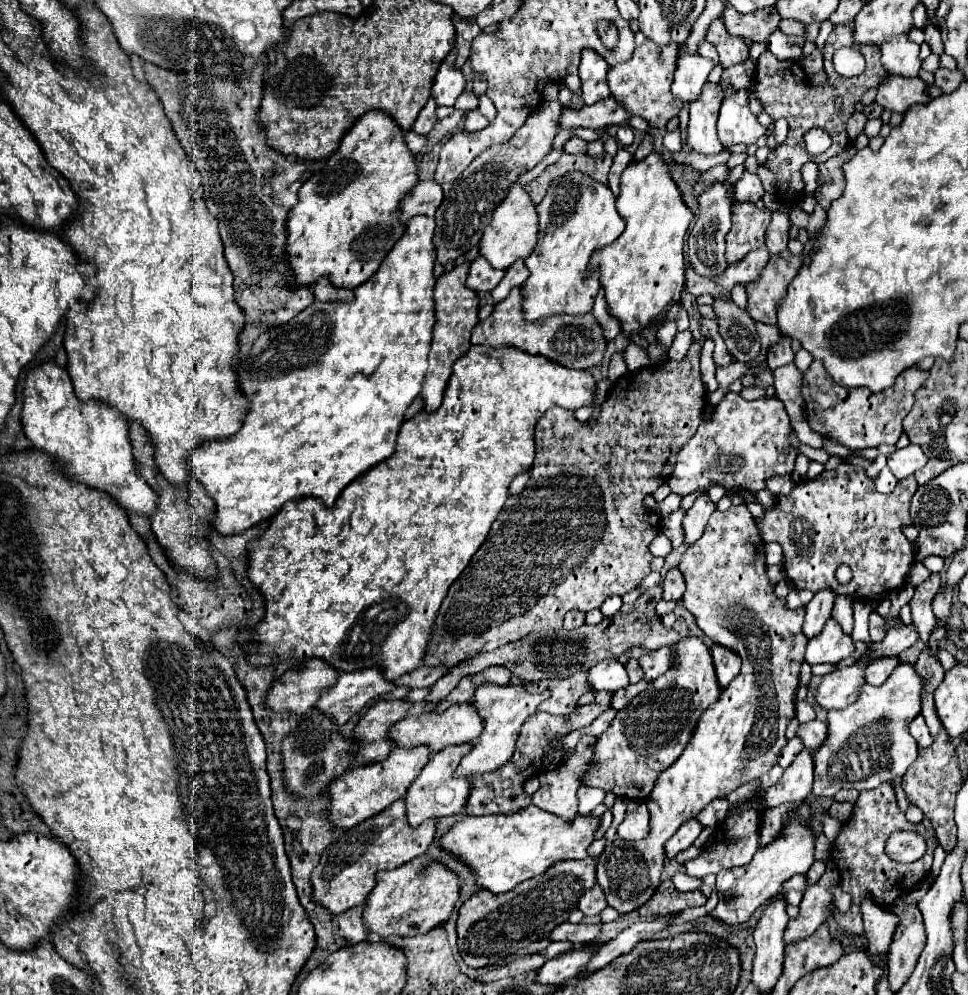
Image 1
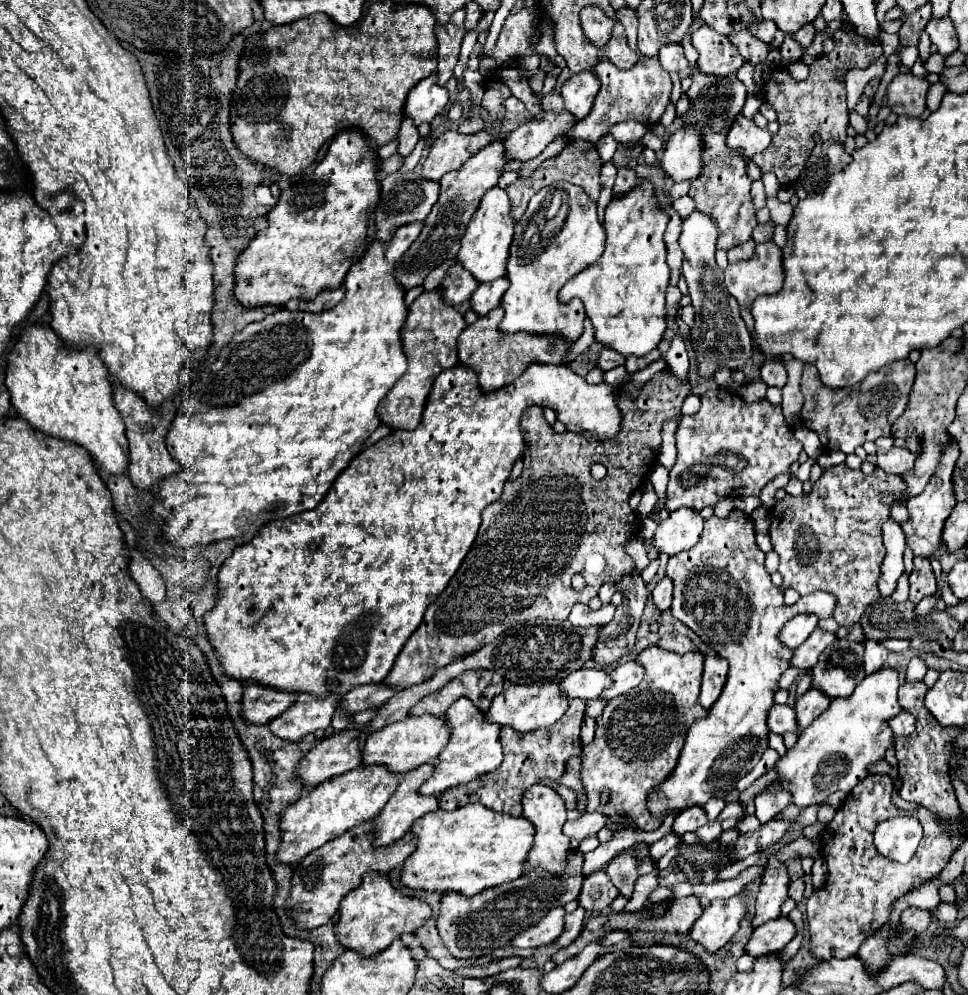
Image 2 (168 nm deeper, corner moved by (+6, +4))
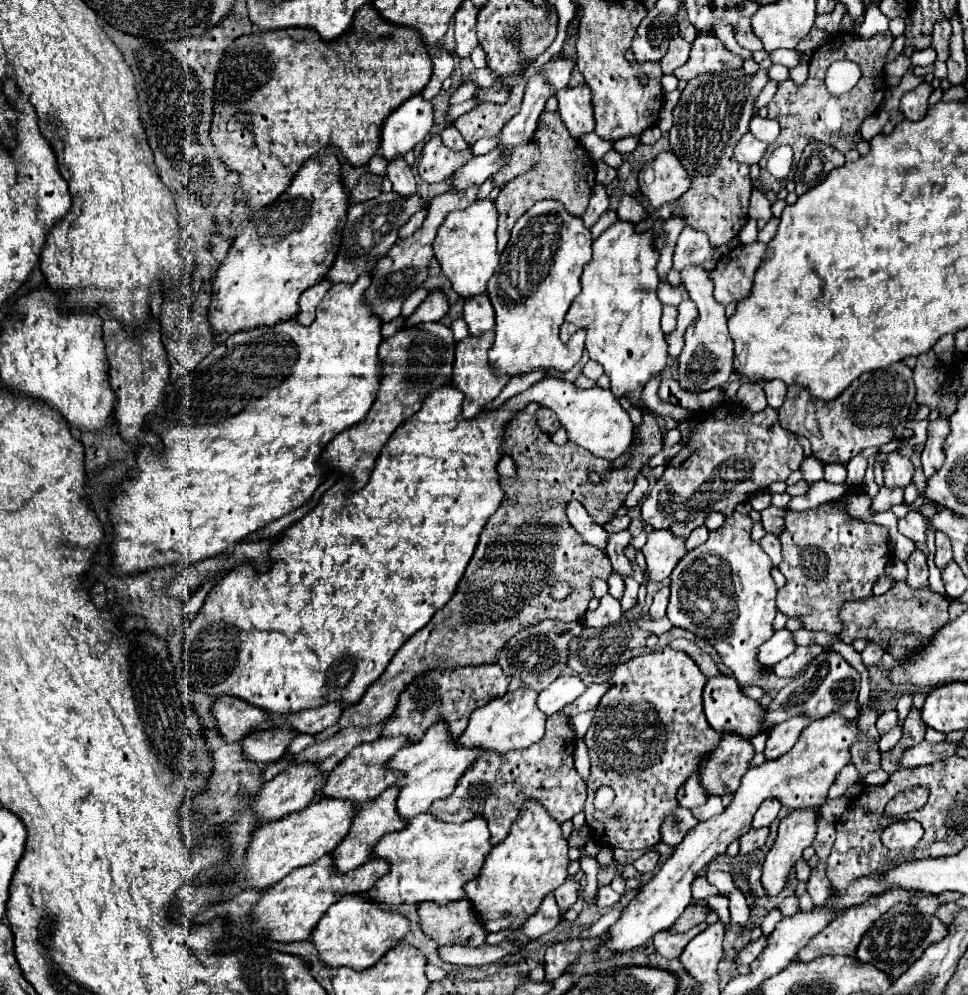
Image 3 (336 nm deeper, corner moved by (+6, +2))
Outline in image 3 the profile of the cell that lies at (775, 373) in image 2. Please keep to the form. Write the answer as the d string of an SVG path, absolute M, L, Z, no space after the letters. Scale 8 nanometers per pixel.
M766 382L764 392L766 392L766 398L768 398L768 406L774 408L774 410L780 410L780 406L784 404L784 398L786 398L784 382Z

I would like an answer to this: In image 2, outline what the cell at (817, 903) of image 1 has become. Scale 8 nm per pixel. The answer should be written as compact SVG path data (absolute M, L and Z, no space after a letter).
M782 916L776 920L768 920L768 924L762 924L754 930L750 942L746 944L746 952L750 956L766 956L768 952L782 950L792 938L796 936L796 924L790 922L790 918Z

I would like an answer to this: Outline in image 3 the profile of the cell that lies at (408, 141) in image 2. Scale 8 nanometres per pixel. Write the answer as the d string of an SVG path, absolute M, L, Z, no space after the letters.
M396 158L396 162L388 164L388 178L392 182L392 190L400 196L412 196L416 192L416 180L414 174L410 170L410 166L406 166L404 158Z

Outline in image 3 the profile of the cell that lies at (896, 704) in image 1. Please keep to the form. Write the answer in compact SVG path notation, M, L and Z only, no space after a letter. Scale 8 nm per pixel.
M830 714L820 722L810 722L802 730L798 742L792 746L790 752L786 752L778 760L768 760L756 768L750 768L744 774L742 784L736 790L734 800L728 804L728 808L720 816L714 816L692 828L684 836L684 842L680 842L674 848L672 856L658 868L654 878L644 884L640 892L630 900L630 904L622 910L620 918L608 928L608 940L598 948L598 958L608 960L618 952L634 950L642 946L648 938L652 938L656 932L668 930L668 926L672 926L680 918L684 908L690 904L692 882L698 872L708 866L716 856L724 854L734 840L738 840L750 830L752 816L758 810L758 804L764 802L764 798L776 798L782 806L790 810L822 804L838 772L850 762L848 748L856 740L856 734L856 722L844 722L840 714Z

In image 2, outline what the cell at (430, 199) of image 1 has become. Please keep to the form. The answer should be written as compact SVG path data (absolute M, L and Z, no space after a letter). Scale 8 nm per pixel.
M416 172L388 174L382 178L380 188L382 188L382 196L380 196L380 206L376 208L376 226L378 226L376 238L378 240L390 240L400 226L404 226L408 222L424 220L440 194L438 182L426 180L426 178L418 176Z

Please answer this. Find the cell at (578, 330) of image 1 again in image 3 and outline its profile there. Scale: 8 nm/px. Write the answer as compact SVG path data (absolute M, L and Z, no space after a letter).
M482 334L480 338L472 338L466 336L464 340L460 340L456 344L456 358L454 358L454 372L452 372L452 384L464 392L464 402L462 402L462 418L476 418L480 414L480 410L492 402L500 390L506 386L506 382L510 378L496 378L496 374L492 374L492 366L486 362L486 352L492 348L492 334Z

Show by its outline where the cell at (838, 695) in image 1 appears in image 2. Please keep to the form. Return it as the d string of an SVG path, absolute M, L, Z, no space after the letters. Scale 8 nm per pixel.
M810 688L806 694L802 694L796 700L796 708L794 708L800 730L804 730L816 716L820 716L824 710L828 710L830 702L832 702L832 698L818 688Z

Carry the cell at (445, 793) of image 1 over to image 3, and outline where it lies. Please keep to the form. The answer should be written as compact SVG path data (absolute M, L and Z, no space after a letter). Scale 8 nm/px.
M390 786L388 790L384 790L378 798L374 798L372 802L366 802L362 806L362 810L354 816L348 834L344 836L344 840L340 842L340 846L336 846L332 850L332 860L334 860L334 868L344 874L350 872L354 868L358 868L360 864L366 864L370 858L370 850L372 846L386 834L390 832L398 832L406 826L406 822L400 822L400 818L396 818L396 786Z

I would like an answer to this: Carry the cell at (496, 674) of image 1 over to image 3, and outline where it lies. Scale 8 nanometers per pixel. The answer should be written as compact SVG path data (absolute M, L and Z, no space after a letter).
M498 664L462 666L462 668L436 668L414 678L406 690L398 696L398 704L384 724L380 736L406 736L410 742L420 742L426 730L436 722L446 722L452 738L458 738L476 706L488 704L492 698L500 698L508 692L510 678Z

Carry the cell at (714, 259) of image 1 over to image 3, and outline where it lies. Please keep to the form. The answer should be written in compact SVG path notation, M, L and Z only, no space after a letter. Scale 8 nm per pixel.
M688 266L682 270L682 282L690 294L690 298L698 306L698 316L694 324L690 324L684 332L684 348L678 358L678 384L688 392L706 392L712 388L724 388L728 378L732 376L732 340L728 338L728 324L724 304L718 304L712 296L712 280L702 266Z

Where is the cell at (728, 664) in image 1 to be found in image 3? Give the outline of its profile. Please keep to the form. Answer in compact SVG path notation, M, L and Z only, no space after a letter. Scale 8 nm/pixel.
M720 674L720 676L708 678L706 682L704 714L708 718L708 724L720 734L742 734L744 738L752 738L760 734L760 718L764 718L764 708L756 700L744 696L734 678Z

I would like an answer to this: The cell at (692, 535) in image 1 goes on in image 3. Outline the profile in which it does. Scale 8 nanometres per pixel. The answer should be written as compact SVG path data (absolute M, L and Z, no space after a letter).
M652 530L648 534L648 542L644 544L642 552L646 556L646 570L648 582L662 582L666 580L676 564L684 558L684 538L672 536L672 532Z

